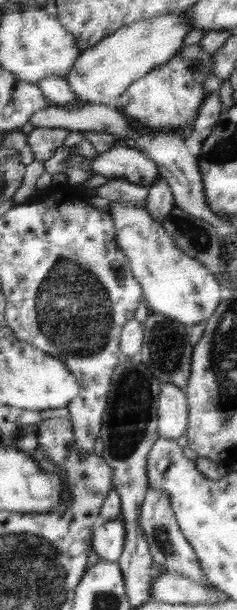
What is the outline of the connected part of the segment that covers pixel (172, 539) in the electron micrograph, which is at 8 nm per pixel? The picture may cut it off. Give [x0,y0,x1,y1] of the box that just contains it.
[139,487,216,590]

